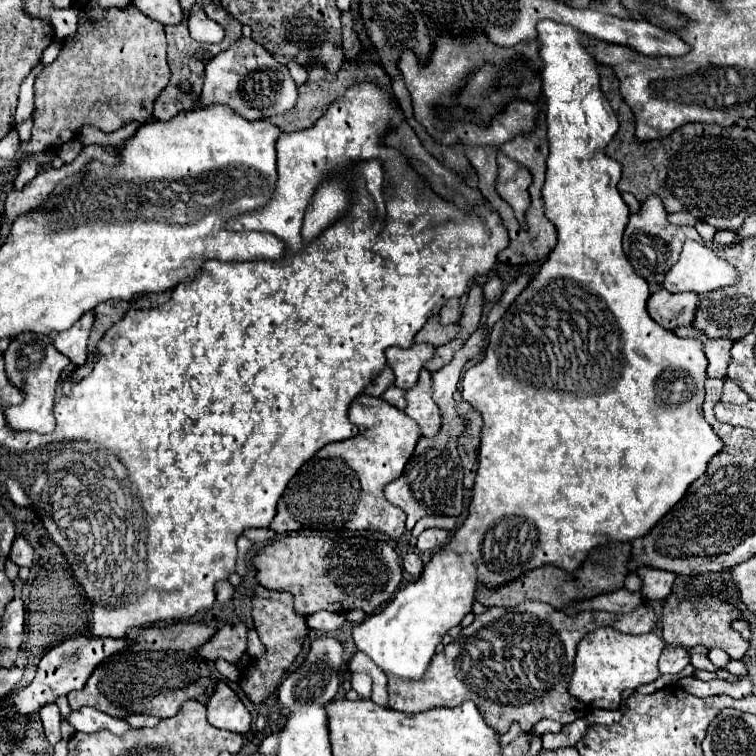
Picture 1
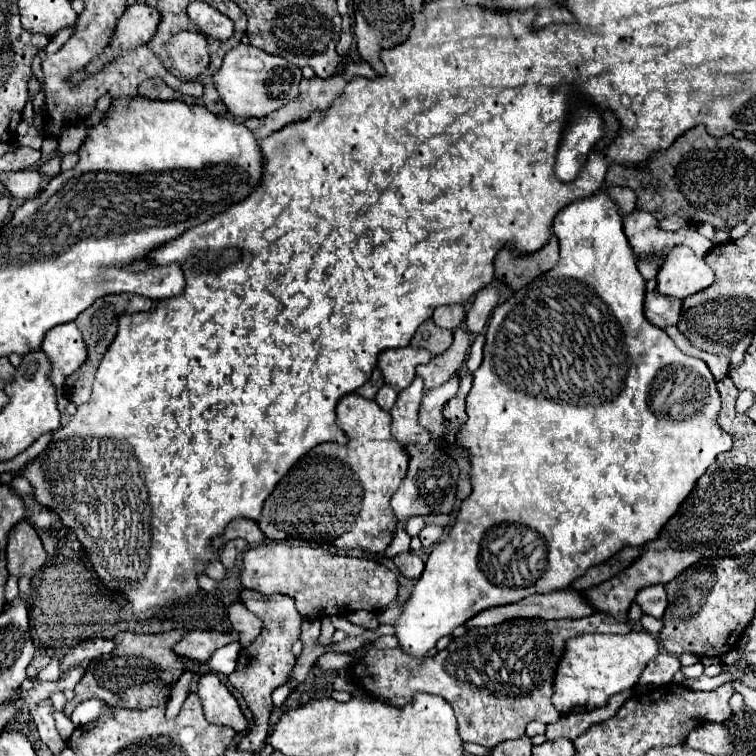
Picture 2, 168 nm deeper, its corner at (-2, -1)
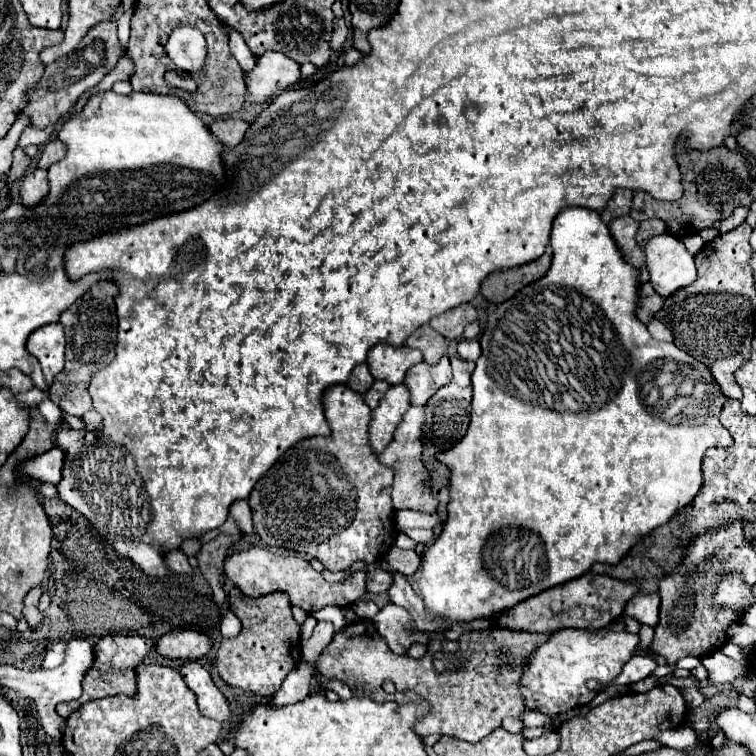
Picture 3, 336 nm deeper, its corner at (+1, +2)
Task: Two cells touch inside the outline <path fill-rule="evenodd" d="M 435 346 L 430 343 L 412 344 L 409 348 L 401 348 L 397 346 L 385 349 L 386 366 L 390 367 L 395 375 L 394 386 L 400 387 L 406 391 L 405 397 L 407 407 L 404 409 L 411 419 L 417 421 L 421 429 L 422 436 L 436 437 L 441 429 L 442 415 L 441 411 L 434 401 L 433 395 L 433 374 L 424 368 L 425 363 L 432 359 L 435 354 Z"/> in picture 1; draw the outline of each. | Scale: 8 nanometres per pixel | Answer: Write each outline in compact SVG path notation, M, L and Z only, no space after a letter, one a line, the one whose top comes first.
M430 343L412 344L409 348L391 346L385 349L386 366L395 375L394 386L404 391L415 387L421 368L433 358L435 350L435 346Z
M421 368L417 385L406 391L407 407L404 409L411 419L417 421L422 436L436 437L441 429L441 411L434 401L433 374L427 368Z

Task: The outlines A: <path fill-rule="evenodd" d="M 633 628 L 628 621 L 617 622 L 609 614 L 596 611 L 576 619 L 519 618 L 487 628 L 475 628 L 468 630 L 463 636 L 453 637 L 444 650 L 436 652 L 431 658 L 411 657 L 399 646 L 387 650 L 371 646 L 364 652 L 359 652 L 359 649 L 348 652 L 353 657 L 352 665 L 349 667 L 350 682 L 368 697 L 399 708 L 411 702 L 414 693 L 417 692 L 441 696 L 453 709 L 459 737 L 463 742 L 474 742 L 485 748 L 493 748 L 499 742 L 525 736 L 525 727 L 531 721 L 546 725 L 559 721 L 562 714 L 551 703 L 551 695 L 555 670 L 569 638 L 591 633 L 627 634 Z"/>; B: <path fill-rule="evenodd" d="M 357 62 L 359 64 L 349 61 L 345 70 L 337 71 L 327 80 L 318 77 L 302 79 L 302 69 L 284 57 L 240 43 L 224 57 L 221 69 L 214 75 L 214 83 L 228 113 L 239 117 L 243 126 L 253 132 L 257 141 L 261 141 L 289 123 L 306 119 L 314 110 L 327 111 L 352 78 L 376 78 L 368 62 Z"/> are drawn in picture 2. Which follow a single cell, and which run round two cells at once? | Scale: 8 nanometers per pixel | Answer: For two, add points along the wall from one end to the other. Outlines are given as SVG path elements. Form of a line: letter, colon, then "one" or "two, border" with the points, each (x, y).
A: one
B: two, border (301, 78), (298, 93), (292, 100), (267, 116), (250, 116), (241, 120)

